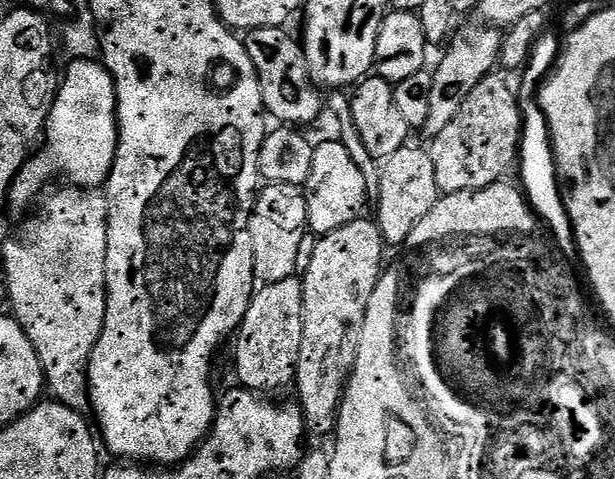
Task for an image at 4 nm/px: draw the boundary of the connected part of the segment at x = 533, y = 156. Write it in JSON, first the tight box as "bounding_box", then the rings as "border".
{"bounding_box":[516,33,578,260],"border":[[[545,33],[537,41],[530,55],[530,60],[524,70],[523,78],[516,92],[519,100],[519,108],[522,112],[523,129],[520,137],[518,171],[522,176],[523,191],[527,201],[535,213],[547,224],[555,241],[564,254],[566,260],[577,259],[578,245],[571,226],[570,216],[562,200],[561,188],[558,187],[557,168],[554,162],[553,144],[550,142],[550,130],[547,126],[546,113],[538,99],[538,91],[542,81],[551,73],[557,63],[560,52],[560,42],[551,35]]]}

